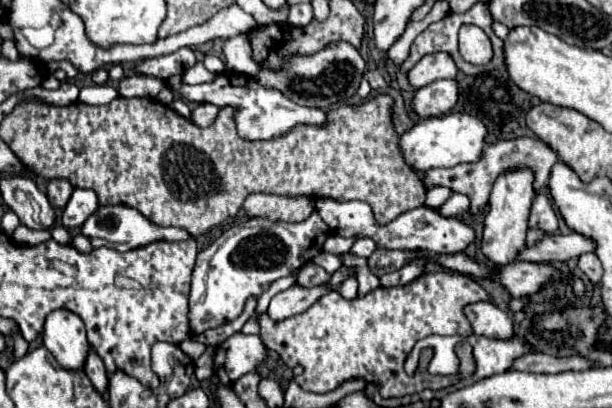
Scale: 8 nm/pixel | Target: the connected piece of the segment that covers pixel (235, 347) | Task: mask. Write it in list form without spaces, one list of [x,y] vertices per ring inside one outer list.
[[[241,332],[227,338],[215,352],[215,372],[221,384],[233,384],[241,376],[255,372],[267,360],[267,348],[261,336],[245,336]]]

